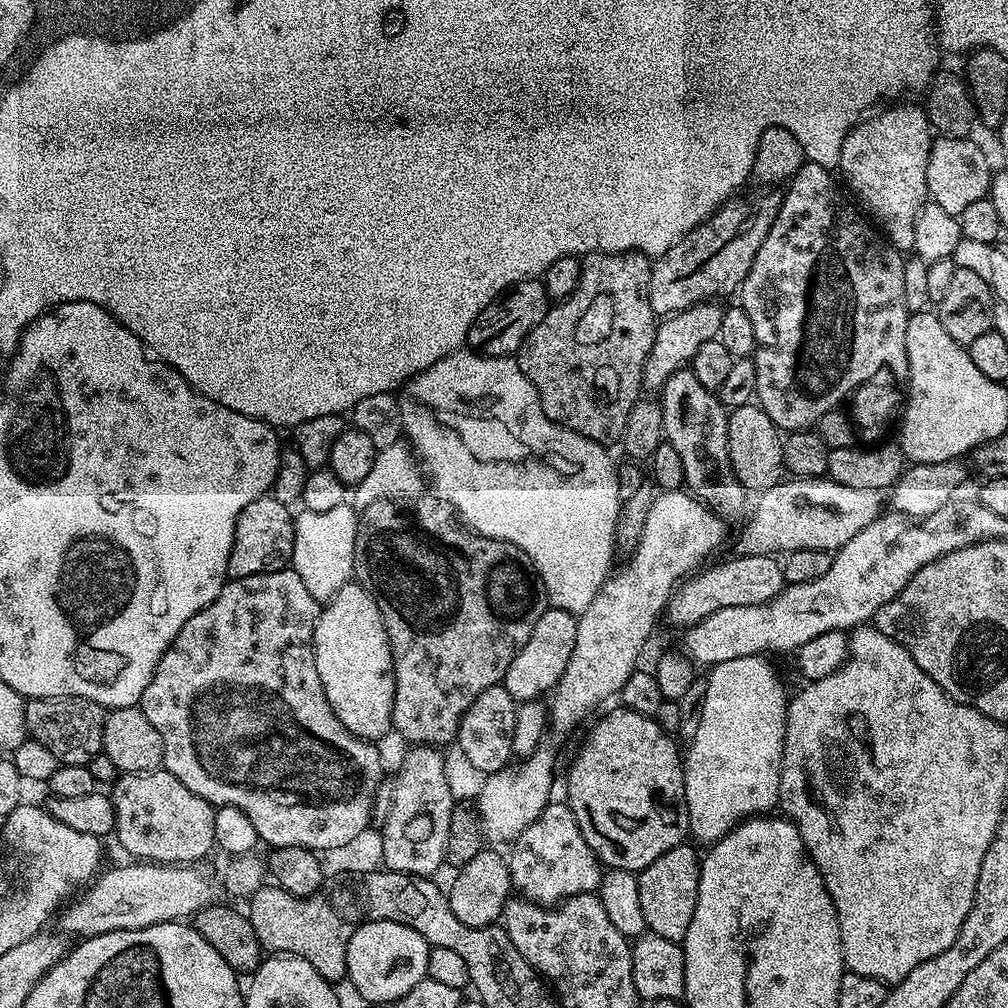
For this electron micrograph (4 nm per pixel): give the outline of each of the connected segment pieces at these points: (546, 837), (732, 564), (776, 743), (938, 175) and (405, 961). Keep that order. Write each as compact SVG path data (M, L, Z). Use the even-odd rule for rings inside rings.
M549 803L511 845L512 883L536 902L563 902L583 892L595 893L602 883L602 865L586 846L572 809L567 803L556 803Z
M736 554L733 557L733 560L728 560L725 564L718 565L717 568L708 568L705 572L698 573L697 571L689 575L668 599L666 620L668 616L670 623L677 624L680 630L687 630L693 624L702 622L702 618L726 606L769 603L786 587L781 561L775 555L741 556Z
M763 655L730 658L709 671L700 721L682 760L688 826L700 840L722 839L745 818L775 809L780 799L788 706L775 670L764 660Z
M933 131L928 147L928 161L924 167L927 191L932 191L931 199L941 204L946 214L960 217L966 202L974 198L988 196L992 184L992 164L984 153L984 148L971 135L963 132Z
M366 920L354 930L342 953L348 980L368 1004L391 1005L428 975L430 945L418 930L393 920Z

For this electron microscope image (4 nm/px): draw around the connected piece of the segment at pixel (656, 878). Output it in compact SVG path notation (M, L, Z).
M685 842L666 850L638 876L638 899L642 901L642 914L647 931L662 938L683 941L686 930L690 930L690 918L698 902L701 857Z

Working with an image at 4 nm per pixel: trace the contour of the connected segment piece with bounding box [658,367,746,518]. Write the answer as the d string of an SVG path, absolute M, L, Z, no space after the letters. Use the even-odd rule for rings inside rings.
M691 367L670 374L670 378L664 383L664 387L659 393L658 403L664 419L664 438L670 446L674 446L674 450L678 452L678 458L682 460L684 484L687 491L707 505L712 512L728 518L731 512L736 512L743 506L744 495L746 495L744 485L734 474L728 453L729 409L721 404L719 395L713 389L702 386L702 382L698 382L698 378L694 378Z

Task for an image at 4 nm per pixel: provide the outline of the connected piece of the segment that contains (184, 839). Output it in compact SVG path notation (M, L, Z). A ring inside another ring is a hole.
M153 770L151 772L126 772L121 775L120 779L110 788L110 799L112 808L116 812L116 826L114 829L115 839L120 839L120 844L129 852L129 857L135 858L140 862L155 862L158 864L174 864L183 866L186 864L195 864L203 861L203 856L208 851L213 851L216 839L214 838L214 814L216 808L210 802L206 802L202 798L198 798L198 794L194 794L194 790L186 790L186 786L182 786L182 782L178 782L178 778L174 778L174 774L170 774L166 770Z

